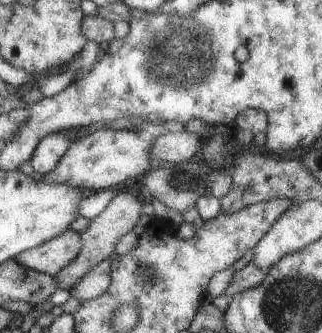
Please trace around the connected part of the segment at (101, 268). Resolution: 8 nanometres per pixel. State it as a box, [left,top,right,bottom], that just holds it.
[69,257,111,302]

